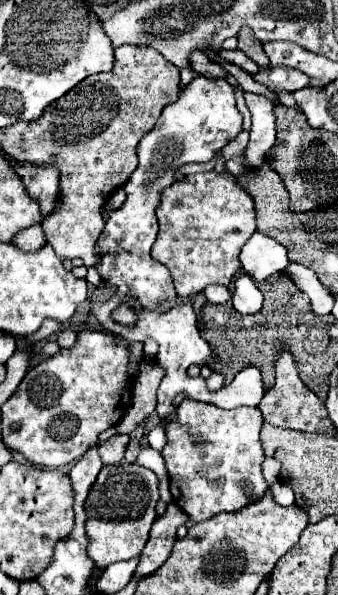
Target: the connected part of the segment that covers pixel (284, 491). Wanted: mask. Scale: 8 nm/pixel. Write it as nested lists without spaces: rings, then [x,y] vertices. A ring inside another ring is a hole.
[[[276,481],[274,485],[270,485],[270,493],[274,497],[274,503],[282,505],[282,507],[288,507],[288,505],[294,505],[294,493],[288,485]]]

